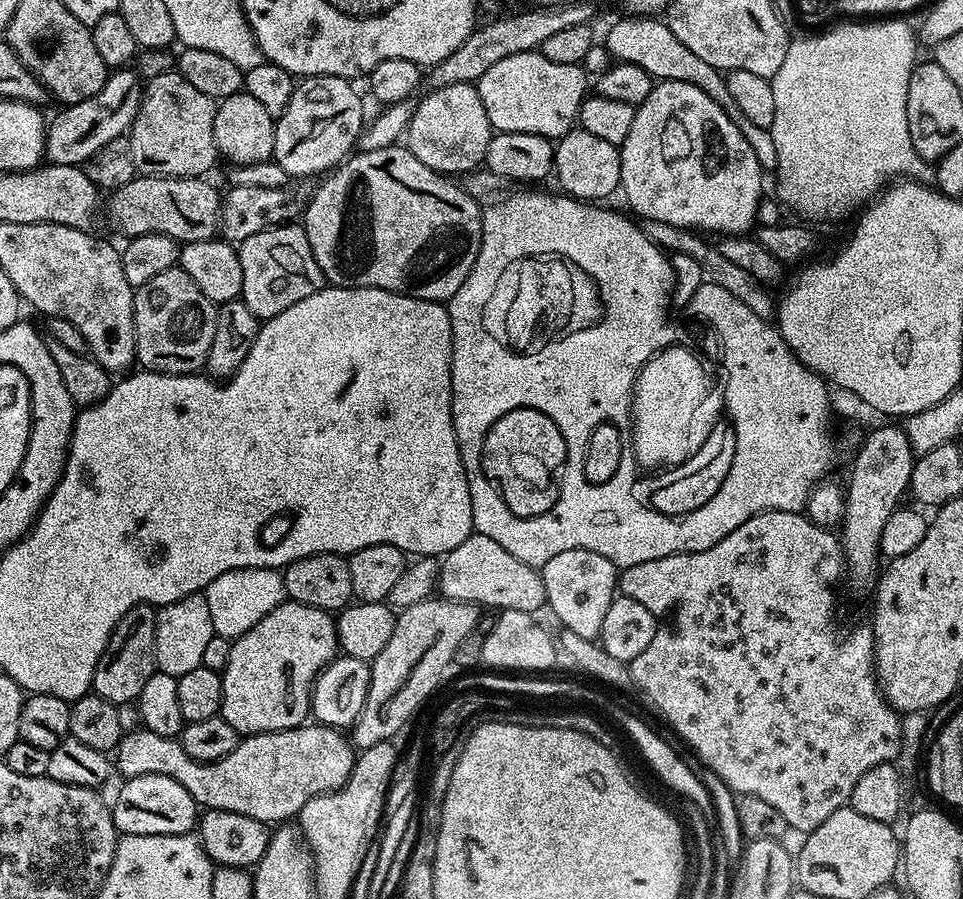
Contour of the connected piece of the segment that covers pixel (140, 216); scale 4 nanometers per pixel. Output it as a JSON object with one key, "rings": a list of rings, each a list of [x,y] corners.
{"rings":[[[137,175],[126,186],[115,189],[107,197],[106,212],[112,215],[112,224],[124,235],[124,238],[145,236],[146,234],[166,234],[181,245],[190,242],[217,239],[220,232],[220,210],[222,196],[207,179],[199,176],[142,176]]]}

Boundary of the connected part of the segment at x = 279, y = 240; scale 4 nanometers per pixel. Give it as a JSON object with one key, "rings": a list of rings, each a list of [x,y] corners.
{"rings":[[[299,223],[262,230],[239,241],[238,251],[242,262],[240,296],[261,322],[282,314],[282,310],[294,306],[294,302],[302,302],[302,298],[310,298],[310,294],[325,287],[326,281],[314,258],[314,250],[310,250],[310,242]]]}

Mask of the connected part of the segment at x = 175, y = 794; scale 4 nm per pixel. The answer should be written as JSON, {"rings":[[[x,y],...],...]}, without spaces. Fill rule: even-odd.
{"rings":[[[142,774],[123,781],[116,801],[111,801],[112,821],[117,833],[125,836],[181,836],[192,832],[198,824],[198,805],[174,778],[162,774]]]}

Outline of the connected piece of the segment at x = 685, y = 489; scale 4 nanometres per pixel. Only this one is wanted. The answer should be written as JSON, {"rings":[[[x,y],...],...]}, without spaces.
{"rings":[[[718,422],[710,430],[706,442],[688,460],[683,460],[675,468],[657,471],[644,484],[643,495],[649,508],[658,510],[661,516],[685,516],[698,506],[706,506],[714,494],[718,494],[718,486],[730,474],[730,466],[734,462],[736,449],[736,431],[731,423]]]}

